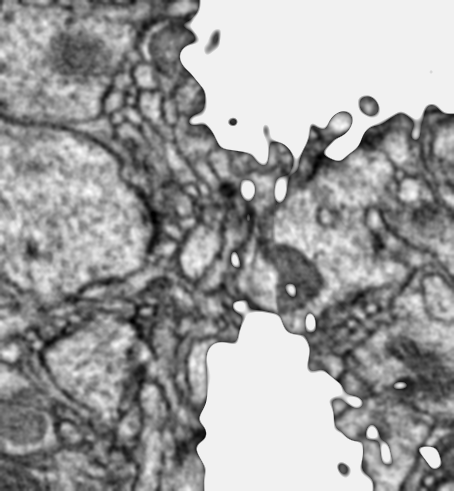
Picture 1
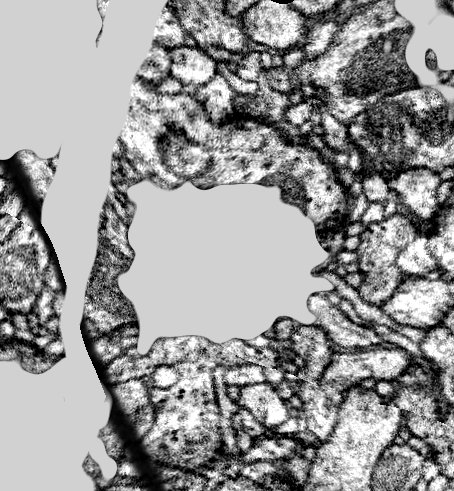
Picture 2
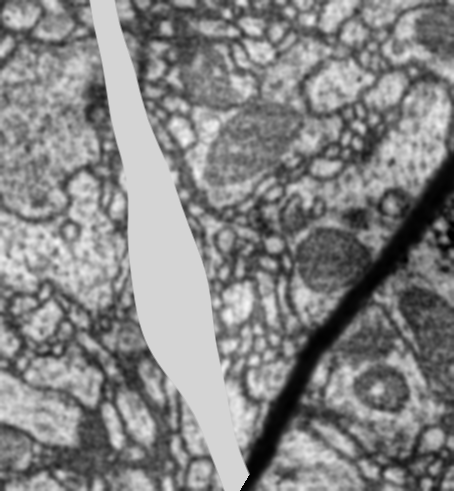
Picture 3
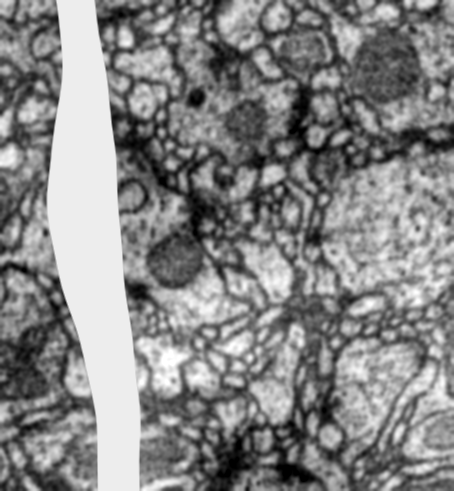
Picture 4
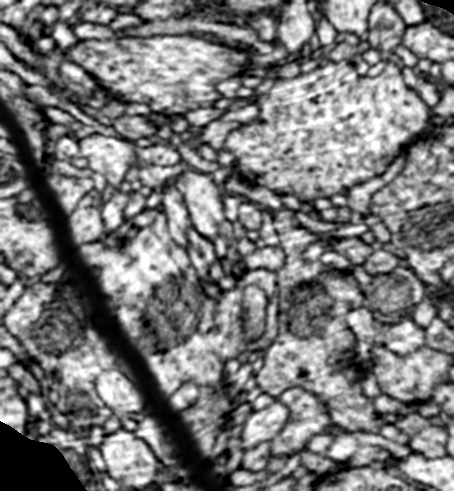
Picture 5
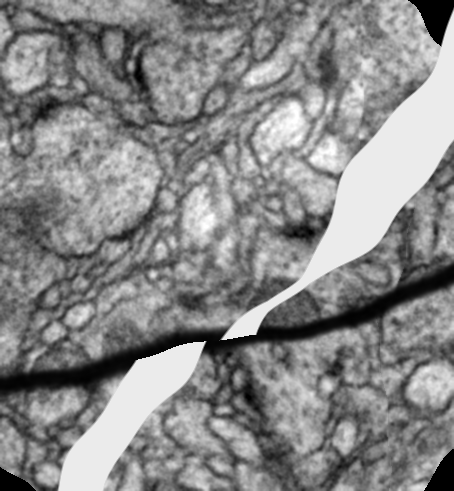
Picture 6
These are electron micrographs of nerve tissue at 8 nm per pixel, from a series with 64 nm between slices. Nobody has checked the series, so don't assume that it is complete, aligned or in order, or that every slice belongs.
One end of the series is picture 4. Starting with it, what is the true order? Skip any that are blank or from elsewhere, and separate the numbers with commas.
4, 5, 1, 6, 3, 2

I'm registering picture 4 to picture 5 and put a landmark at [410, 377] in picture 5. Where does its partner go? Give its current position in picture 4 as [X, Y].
[242, 8]

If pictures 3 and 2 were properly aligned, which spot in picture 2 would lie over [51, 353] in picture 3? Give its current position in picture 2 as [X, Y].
[301, 409]

